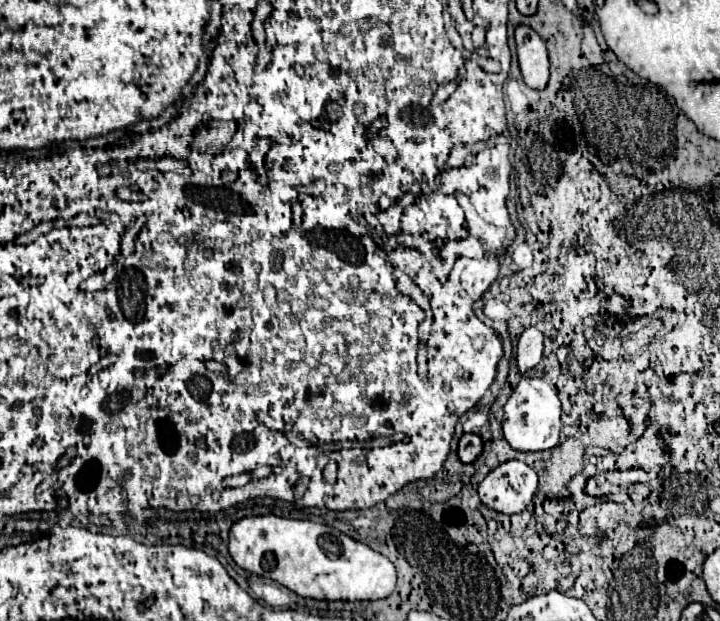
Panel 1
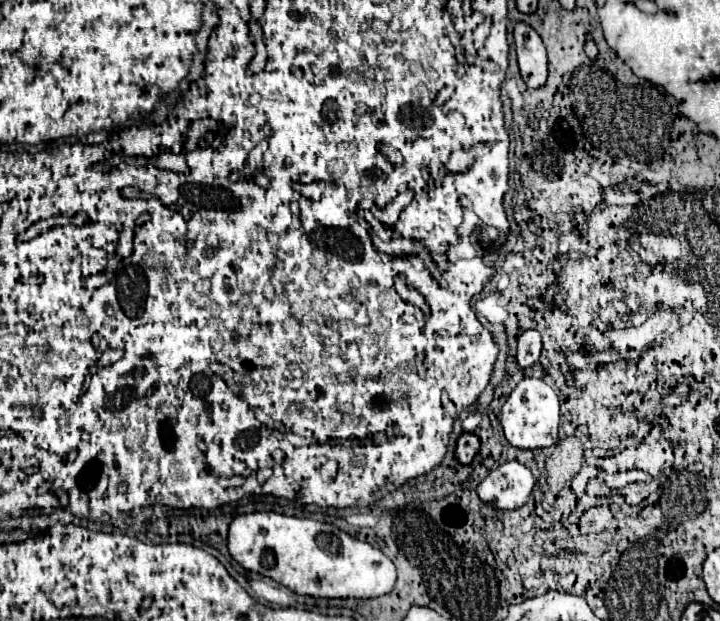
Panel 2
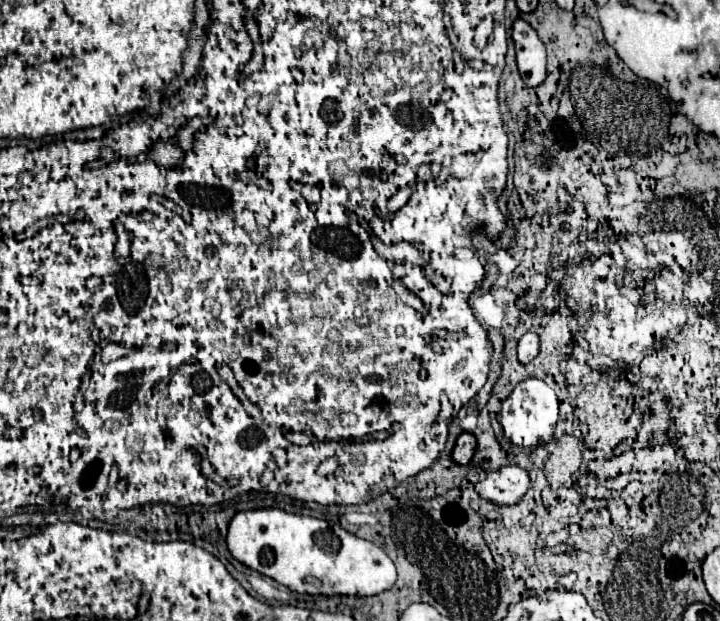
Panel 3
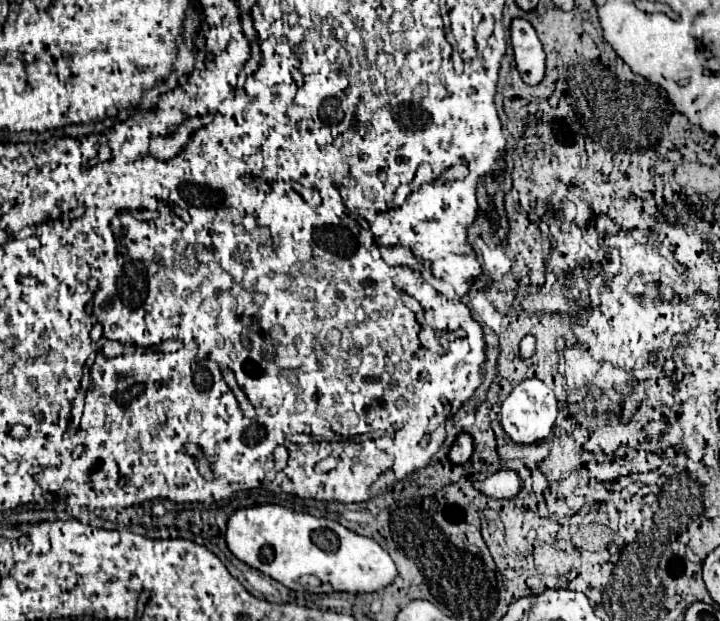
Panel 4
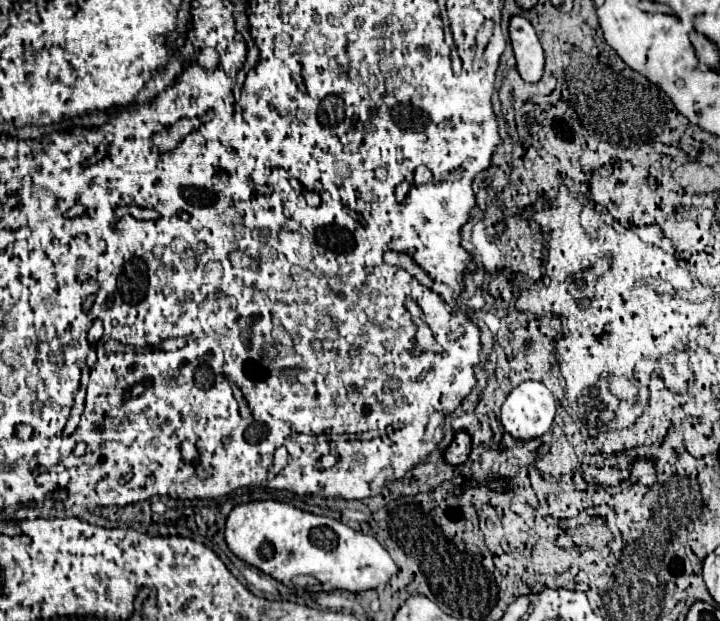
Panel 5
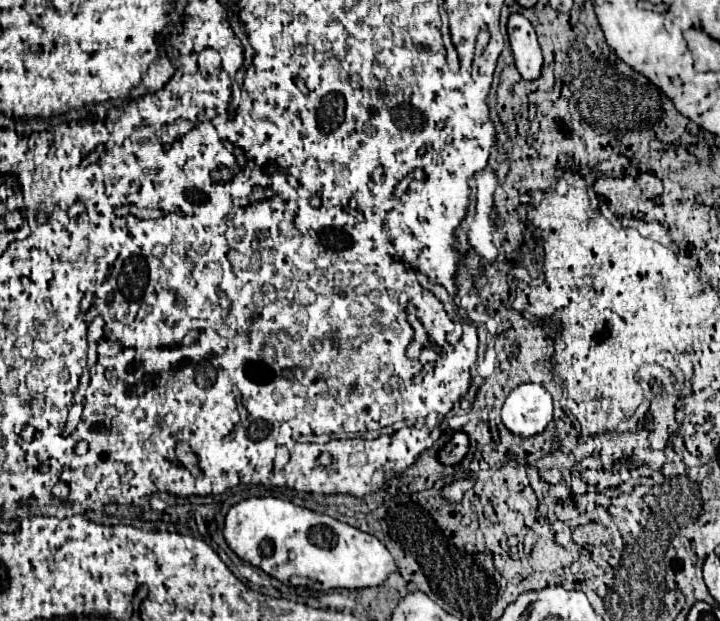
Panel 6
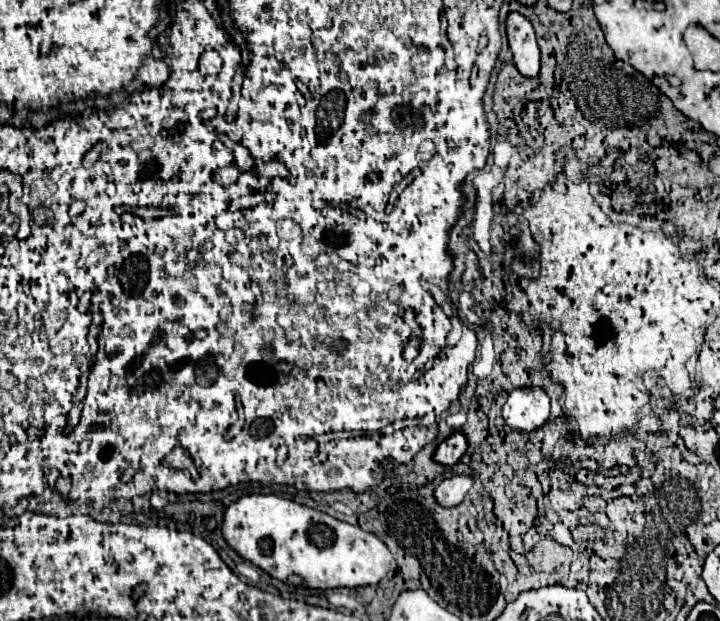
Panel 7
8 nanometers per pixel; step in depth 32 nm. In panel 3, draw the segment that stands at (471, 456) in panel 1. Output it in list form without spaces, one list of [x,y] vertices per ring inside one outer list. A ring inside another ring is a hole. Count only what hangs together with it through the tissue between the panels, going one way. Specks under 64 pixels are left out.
[[[462,432],[460,438],[456,440],[456,446],[454,446],[454,452],[452,452],[452,458],[458,462],[458,464],[470,464],[474,452],[476,452],[476,436],[474,434],[468,434],[468,432]]]

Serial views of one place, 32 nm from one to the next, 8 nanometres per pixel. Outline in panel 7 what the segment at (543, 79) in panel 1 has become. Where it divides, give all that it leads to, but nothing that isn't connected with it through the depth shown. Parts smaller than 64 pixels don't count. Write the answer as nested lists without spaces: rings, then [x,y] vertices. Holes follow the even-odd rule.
[[[512,12],[506,18],[506,34],[518,72],[524,78],[536,78],[540,74],[540,48],[532,24],[522,14]]]

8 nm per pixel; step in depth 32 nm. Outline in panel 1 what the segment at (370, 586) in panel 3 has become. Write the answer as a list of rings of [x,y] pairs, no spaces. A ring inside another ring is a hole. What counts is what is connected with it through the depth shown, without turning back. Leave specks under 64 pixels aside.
[[[272,514],[242,518],[230,530],[228,548],[240,568],[272,578],[302,598],[328,602],[382,600],[396,586],[396,568],[388,558],[330,526],[310,520],[288,520]]]

